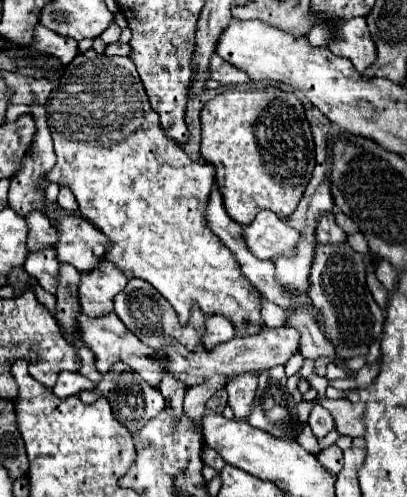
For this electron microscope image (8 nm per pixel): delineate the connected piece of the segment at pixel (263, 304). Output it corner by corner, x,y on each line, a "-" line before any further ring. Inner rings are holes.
262,295
258,297
258,301
260,301
260,315
262,315
266,327
274,329
274,327
282,327
282,325
286,325
286,317
284,317
282,309
280,309
276,303
268,301
268,299
262,297

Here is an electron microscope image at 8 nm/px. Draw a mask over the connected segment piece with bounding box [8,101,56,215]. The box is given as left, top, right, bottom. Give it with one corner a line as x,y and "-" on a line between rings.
38,101
32,103
32,117
34,117
34,123
36,123
36,133
32,137
32,145
28,149
28,153
24,155
22,159
22,165
20,169
14,173
14,177
10,179
10,195
8,195
8,201
10,201
10,207
24,215
24,213
30,213
34,209
40,209
42,211
42,197
38,193
38,187
44,185
44,179
42,175
46,171
52,169
56,157
54,157
54,149
52,149
52,137
50,137
50,131
48,131
48,125
46,125
46,111
44,111
44,105
40,105

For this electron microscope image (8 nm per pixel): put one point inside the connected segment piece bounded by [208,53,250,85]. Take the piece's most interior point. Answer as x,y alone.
223,72

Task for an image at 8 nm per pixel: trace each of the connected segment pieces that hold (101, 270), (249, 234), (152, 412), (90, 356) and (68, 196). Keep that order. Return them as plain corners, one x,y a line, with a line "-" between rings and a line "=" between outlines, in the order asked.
102,259
98,267
82,273
78,283
78,301
86,315
100,317
114,309
114,295
124,289
128,279
110,261
=
260,211
256,219
242,227
242,239
258,259
272,259
294,251
298,231
272,211
=
108,371
102,375
102,381
96,385
96,389
92,391
84,391
78,397
82,399
82,403
92,403
98,399
98,395
104,395
114,411
114,417
130,431
138,431
148,419
156,417
160,413
160,409
166,407
166,401
162,397
162,393
158,389
152,389
152,385
148,385
148,381
144,381
136,371
=
78,347
78,357
80,357
80,373
84,375
84,377
88,377
88,379
92,379
94,383
98,383
100,381
100,373
98,373
98,369
94,367
94,353
88,349
88,347
=
60,187
60,193
58,193
58,205
66,211
76,211
78,209
78,203
74,199
74,195
70,193
70,189
64,189

